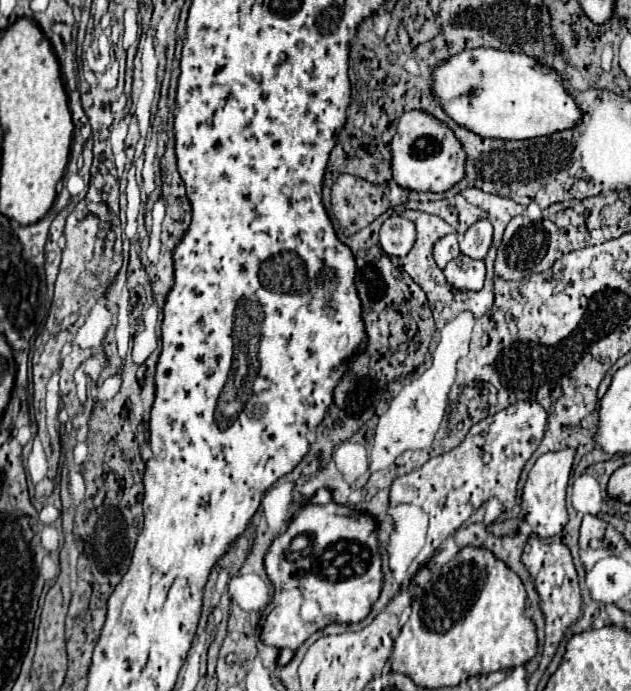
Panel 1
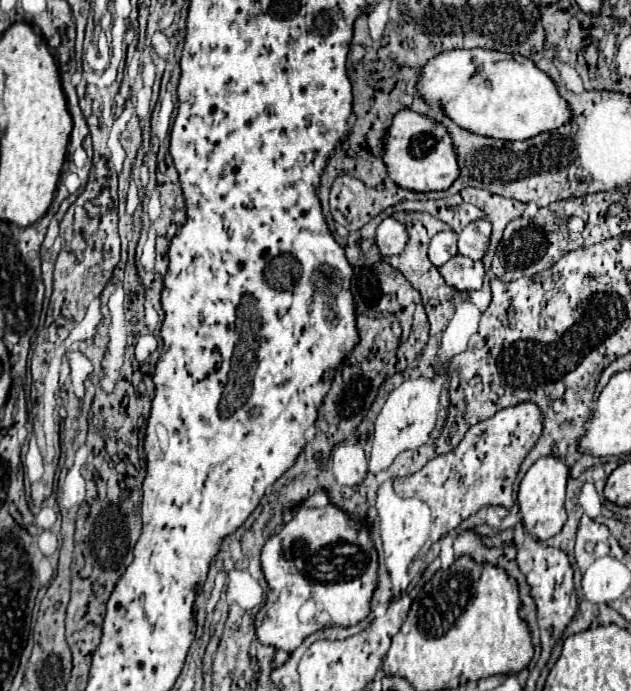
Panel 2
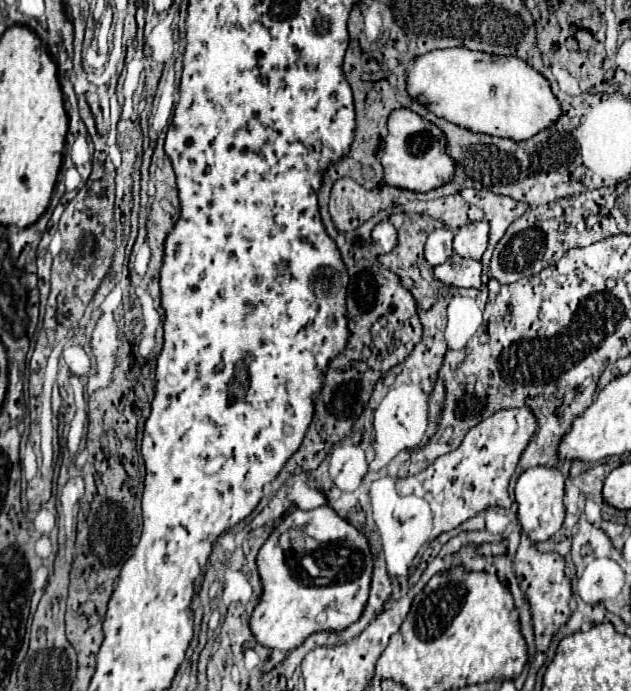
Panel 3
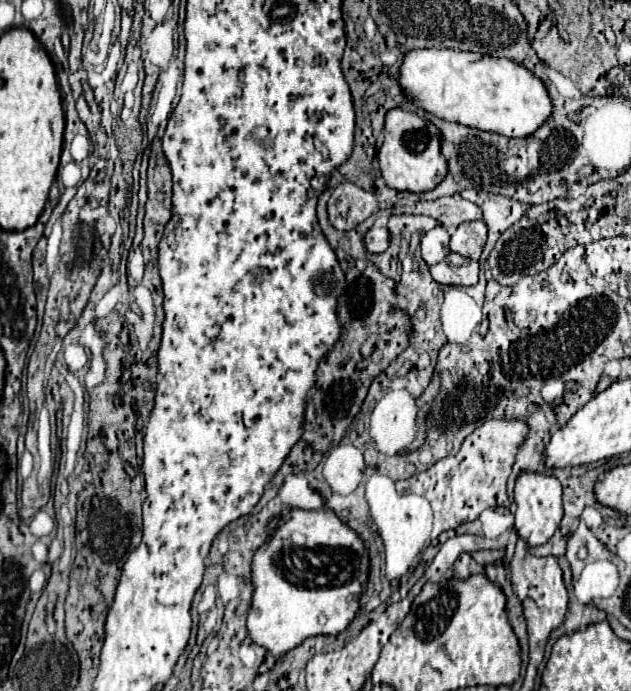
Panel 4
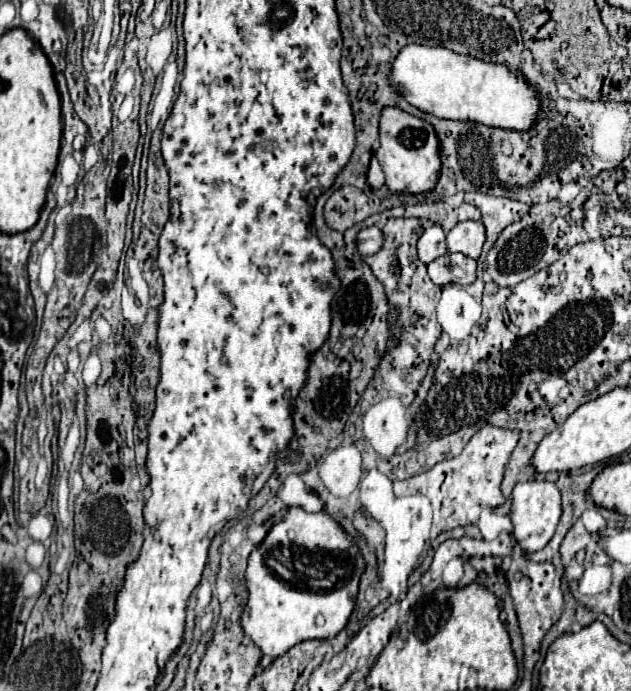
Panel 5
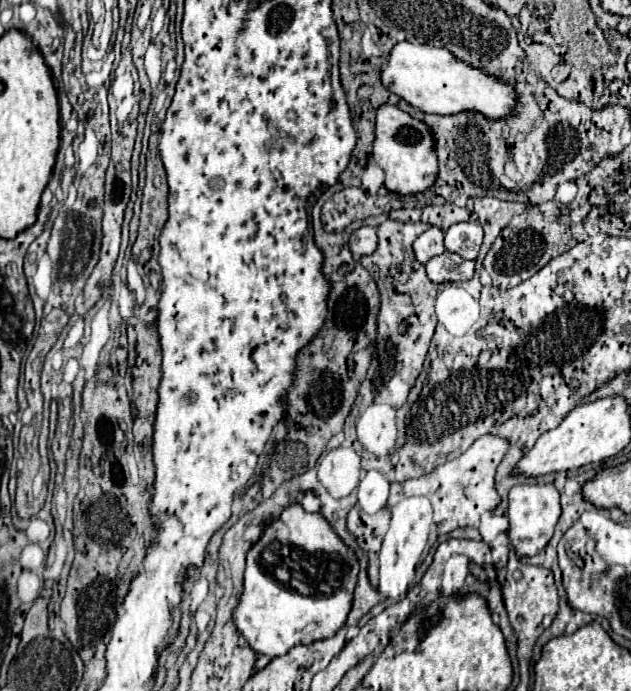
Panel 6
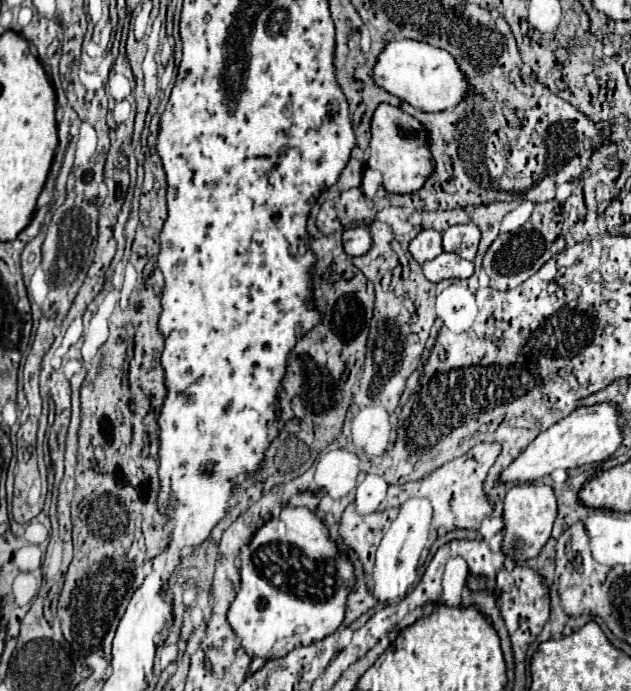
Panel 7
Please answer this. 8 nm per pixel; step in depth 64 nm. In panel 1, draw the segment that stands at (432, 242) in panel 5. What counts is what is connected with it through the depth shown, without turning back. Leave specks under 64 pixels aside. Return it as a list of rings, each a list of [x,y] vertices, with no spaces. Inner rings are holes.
[[[446,234],[446,236],[438,238],[436,244],[434,244],[434,250],[432,250],[432,256],[434,256],[434,262],[436,262],[438,268],[444,268],[450,260],[460,256],[458,236],[456,234]]]

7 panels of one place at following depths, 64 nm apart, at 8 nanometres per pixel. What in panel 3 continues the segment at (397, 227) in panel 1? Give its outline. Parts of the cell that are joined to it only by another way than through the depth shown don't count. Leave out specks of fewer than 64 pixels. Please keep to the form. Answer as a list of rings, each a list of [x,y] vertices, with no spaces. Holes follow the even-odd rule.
[[[388,220],[374,226],[372,246],[374,246],[376,254],[388,254],[396,246],[396,228]]]

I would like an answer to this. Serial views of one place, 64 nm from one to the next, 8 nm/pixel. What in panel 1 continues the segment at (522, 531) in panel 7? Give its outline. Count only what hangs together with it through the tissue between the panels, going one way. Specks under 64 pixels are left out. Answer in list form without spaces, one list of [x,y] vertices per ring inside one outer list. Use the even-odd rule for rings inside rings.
[[[558,450],[558,452],[546,452],[536,460],[532,466],[526,484],[522,488],[522,510],[524,510],[524,520],[530,524],[532,532],[540,538],[552,538],[562,532],[564,524],[568,522],[568,512],[566,512],[566,486],[570,478],[574,462],[574,450]]]

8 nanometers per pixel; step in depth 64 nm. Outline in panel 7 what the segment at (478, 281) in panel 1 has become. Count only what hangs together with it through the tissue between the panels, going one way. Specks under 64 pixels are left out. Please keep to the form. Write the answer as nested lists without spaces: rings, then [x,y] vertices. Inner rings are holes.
[[[442,252],[434,260],[424,262],[422,270],[424,270],[424,276],[436,284],[448,278],[470,278],[474,272],[474,264],[456,254]]]

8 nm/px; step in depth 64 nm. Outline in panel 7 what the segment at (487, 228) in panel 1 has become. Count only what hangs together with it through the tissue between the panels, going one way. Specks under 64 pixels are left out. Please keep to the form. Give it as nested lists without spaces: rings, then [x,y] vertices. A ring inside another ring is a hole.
[[[468,222],[468,224],[452,226],[442,234],[442,238],[444,238],[442,242],[444,252],[458,254],[464,260],[474,260],[480,242],[480,230],[476,228],[476,224]]]

